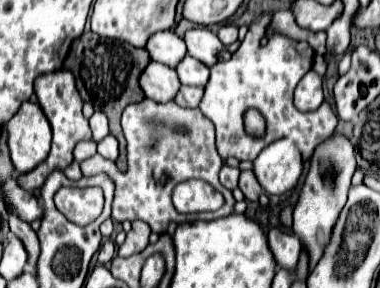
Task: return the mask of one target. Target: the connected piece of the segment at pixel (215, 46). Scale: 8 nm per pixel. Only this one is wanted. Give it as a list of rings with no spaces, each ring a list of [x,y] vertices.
[[[197,27],[185,33],[185,43],[187,43],[187,53],[195,59],[199,59],[201,63],[205,63],[207,67],[217,63],[217,57],[223,49],[221,41],[217,39],[217,35],[213,31],[209,31],[207,27]]]

